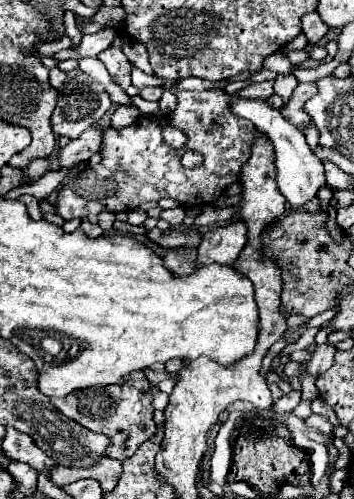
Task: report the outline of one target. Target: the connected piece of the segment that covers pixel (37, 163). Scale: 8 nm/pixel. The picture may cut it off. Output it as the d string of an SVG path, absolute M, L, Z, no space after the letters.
M45 158L45 160L33 160L33 164L27 168L27 170L23 170L23 174L29 178L27 180L27 184L29 182L35 182L39 176L43 176L45 172L49 170L49 160Z

